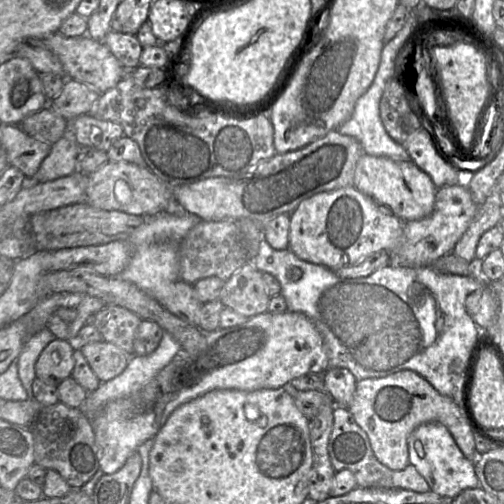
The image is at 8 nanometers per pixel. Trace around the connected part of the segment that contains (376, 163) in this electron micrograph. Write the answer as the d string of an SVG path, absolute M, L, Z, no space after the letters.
M364 153L357 161L353 187L388 207L392 213L405 221L420 220L429 216L435 203L437 188L433 181L410 161L395 161L387 157Z

